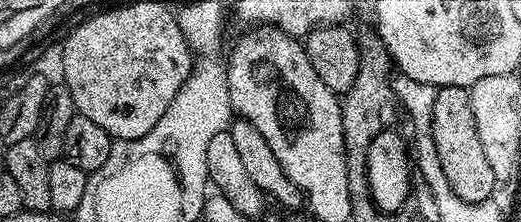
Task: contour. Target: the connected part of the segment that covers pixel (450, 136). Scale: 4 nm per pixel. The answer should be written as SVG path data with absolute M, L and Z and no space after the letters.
M444 85L437 88L437 100L433 102L431 134L437 147L437 157L441 159L441 169L449 179L459 197L466 202L481 202L493 191L496 179L481 147L477 135L477 122L473 119L473 103L470 88L462 85Z

